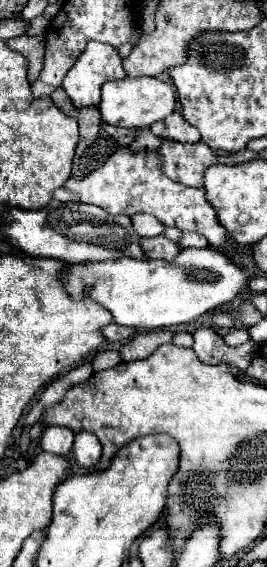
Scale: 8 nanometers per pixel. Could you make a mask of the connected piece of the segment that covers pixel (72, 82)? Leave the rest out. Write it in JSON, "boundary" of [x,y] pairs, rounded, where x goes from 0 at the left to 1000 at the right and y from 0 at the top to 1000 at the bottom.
{"boundary":[[[341,74],[251,127],[228,152],[281,190],[326,190],[371,187],[378,152],[393,145],[453,141],[468,134],[461,106],[438,99],[438,88],[378,74]]]}

